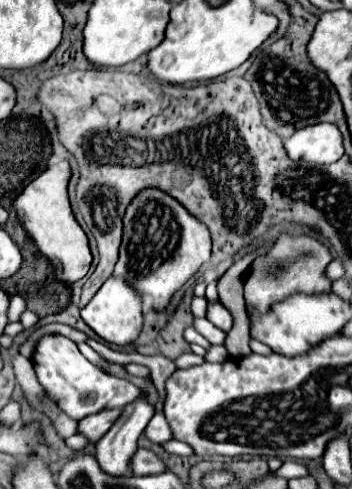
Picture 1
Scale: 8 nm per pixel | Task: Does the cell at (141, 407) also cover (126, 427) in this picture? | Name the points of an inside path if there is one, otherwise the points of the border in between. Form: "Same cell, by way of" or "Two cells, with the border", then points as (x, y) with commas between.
Same cell, by way of (134, 418)

